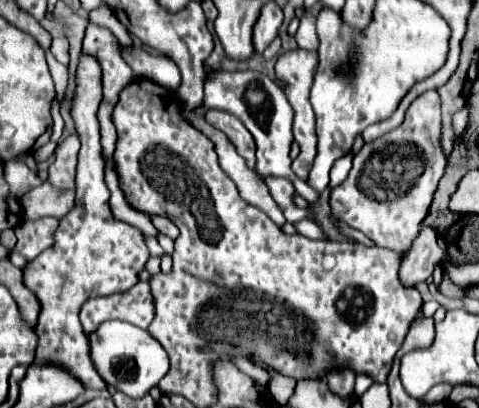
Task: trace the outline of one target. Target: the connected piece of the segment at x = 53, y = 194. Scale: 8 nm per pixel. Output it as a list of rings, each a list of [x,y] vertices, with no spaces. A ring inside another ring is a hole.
[[[43,182],[41,186],[33,188],[21,200],[23,214],[29,220],[37,220],[41,216],[63,218],[71,210],[73,204],[75,204],[73,190],[65,190],[65,194],[57,194],[57,190],[53,190],[53,186],[49,186],[49,182]]]

